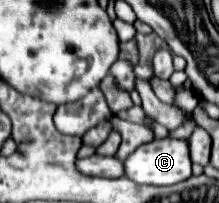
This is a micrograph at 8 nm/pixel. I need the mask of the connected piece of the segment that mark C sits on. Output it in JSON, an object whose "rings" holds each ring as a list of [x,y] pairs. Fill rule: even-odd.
{"rings":[[[162,138],[138,146],[126,160],[126,178],[136,184],[172,186],[192,176],[188,140]]]}

